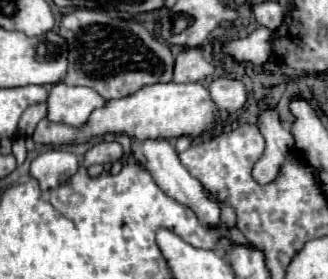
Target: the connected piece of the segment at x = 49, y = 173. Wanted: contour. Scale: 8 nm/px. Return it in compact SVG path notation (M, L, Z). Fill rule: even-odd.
M46 150L40 156L32 160L30 174L40 182L42 190L60 186L62 178L64 182L76 174L80 168L80 160L72 152L64 150Z

